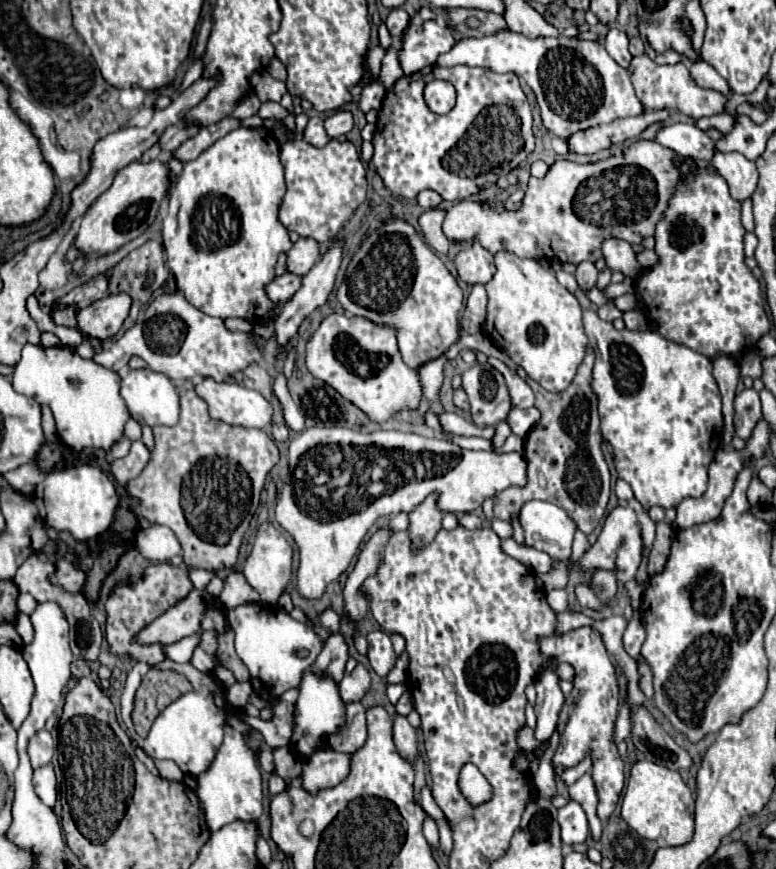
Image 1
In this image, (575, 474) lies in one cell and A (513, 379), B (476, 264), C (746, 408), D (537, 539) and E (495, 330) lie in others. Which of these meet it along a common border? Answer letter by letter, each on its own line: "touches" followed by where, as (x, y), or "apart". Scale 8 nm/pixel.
A: touches (529, 386)
B: apart
C: apart
D: touches (551, 503)
E: touches (547, 389)

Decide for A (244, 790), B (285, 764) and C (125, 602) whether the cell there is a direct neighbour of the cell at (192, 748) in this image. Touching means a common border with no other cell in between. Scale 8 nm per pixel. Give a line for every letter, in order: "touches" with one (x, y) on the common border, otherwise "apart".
A: touches (218, 747)
B: apart
C: touches (145, 663)

